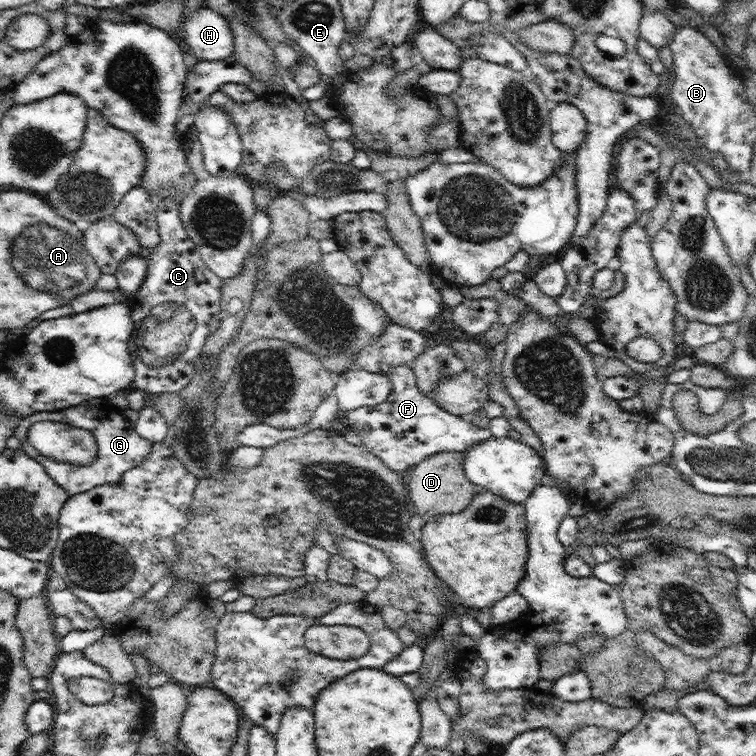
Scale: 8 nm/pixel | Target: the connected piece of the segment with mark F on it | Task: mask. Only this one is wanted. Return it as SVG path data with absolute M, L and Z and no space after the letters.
M398 365L398 367L390 369L385 375L388 375L390 382L393 384L388 398L382 404L377 404L376 406L362 406L350 412L343 412L343 414L340 414L340 420L344 422L347 430L356 432L362 439L362 445L366 447L366 450L369 450L374 456L382 459L390 470L407 474L426 457L432 456L437 452L456 451L464 453L475 444L490 440L493 437L488 427L480 428L472 424L472 421L468 417L456 416L440 408L427 395L422 394L417 387L417 380L411 366Z

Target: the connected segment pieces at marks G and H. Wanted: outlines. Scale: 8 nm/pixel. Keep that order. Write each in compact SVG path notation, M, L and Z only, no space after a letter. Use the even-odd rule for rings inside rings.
M107 399L100 406L86 406L85 403L76 406L70 406L62 410L52 412L37 412L30 416L25 416L20 424L15 428L14 436L22 443L21 449L38 461L46 472L52 477L52 480L73 494L83 493L93 489L96 486L105 485L106 483L115 483L122 478L122 473L137 467L150 454L154 442L142 438L134 430L134 422L128 420L123 410L113 406ZM52 421L58 424L72 425L81 431L94 434L99 453L92 464L86 466L76 466L68 462L56 462L53 458L48 458L38 452L29 443L29 429L35 427L38 422Z
M204 7L191 12L183 22L185 41L195 56L219 61L233 54L234 39L229 20Z

